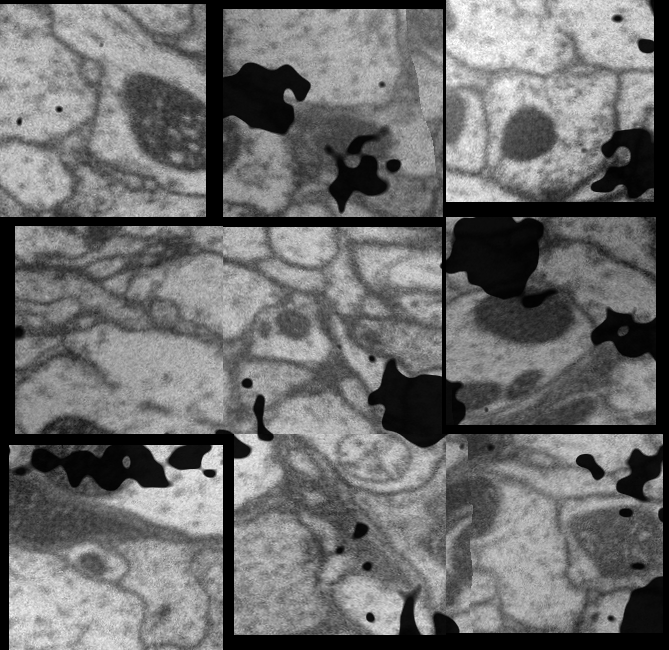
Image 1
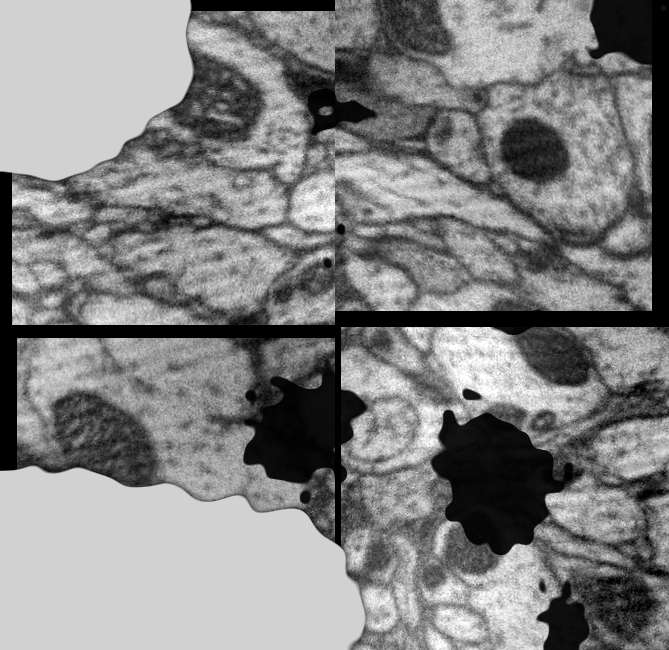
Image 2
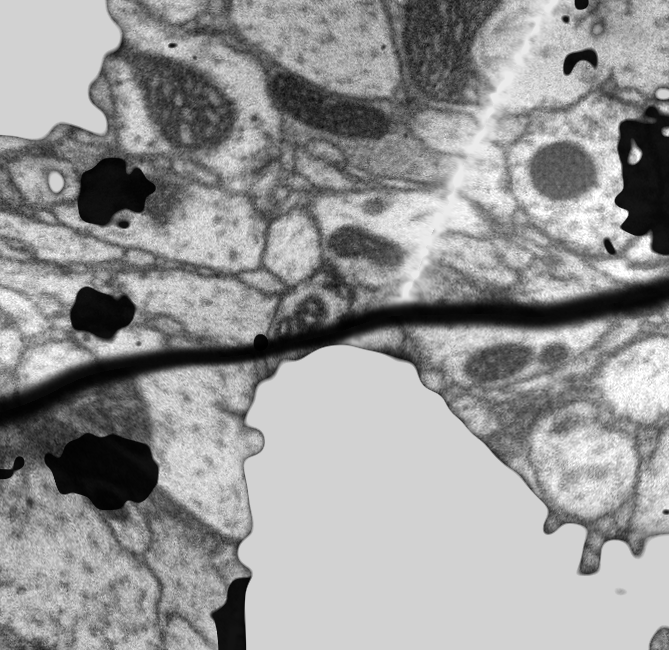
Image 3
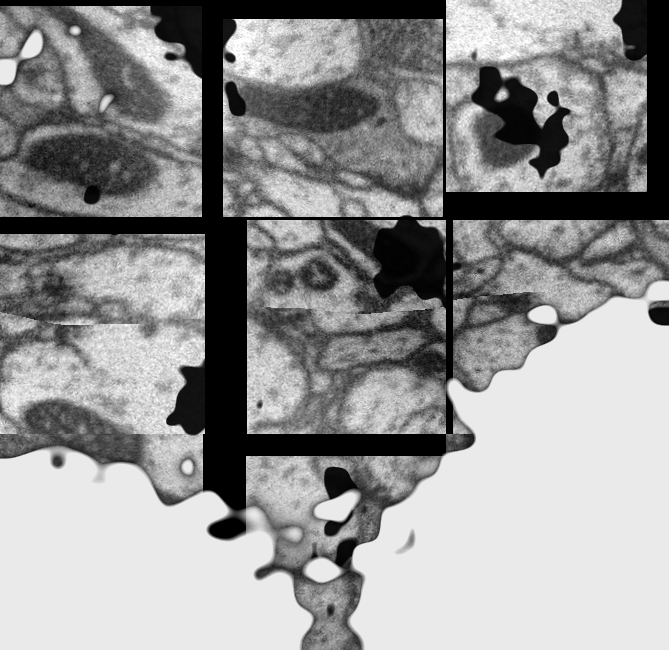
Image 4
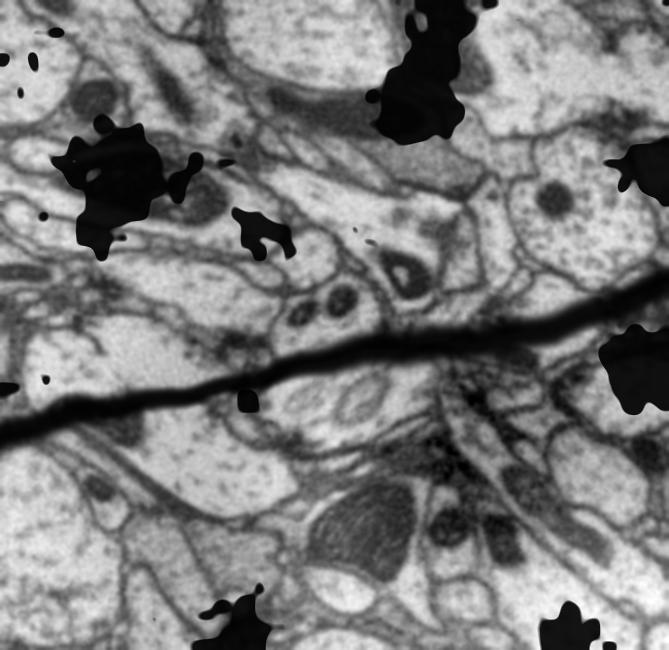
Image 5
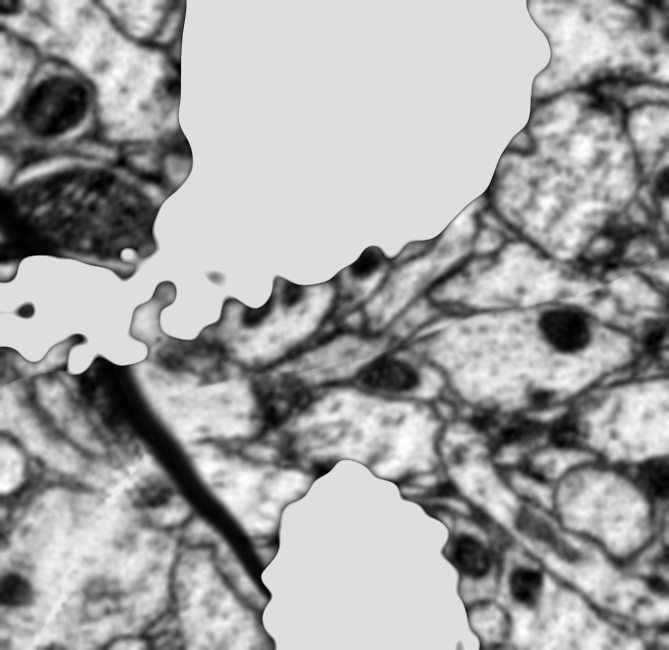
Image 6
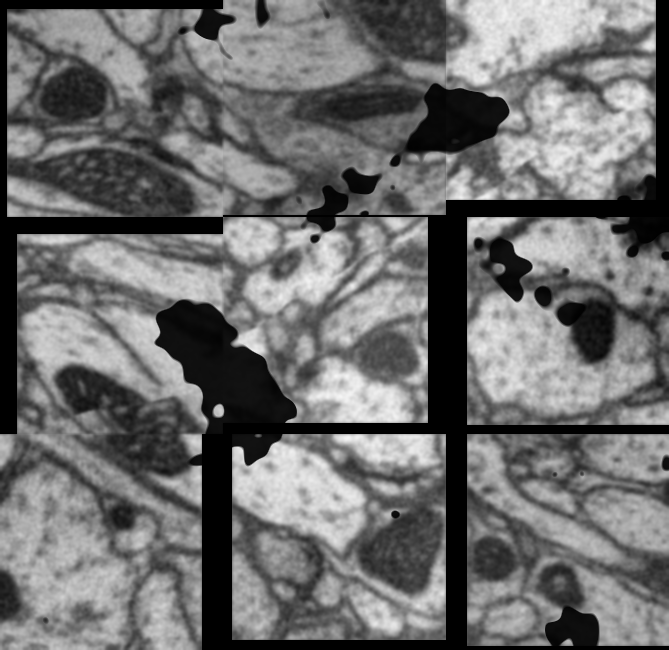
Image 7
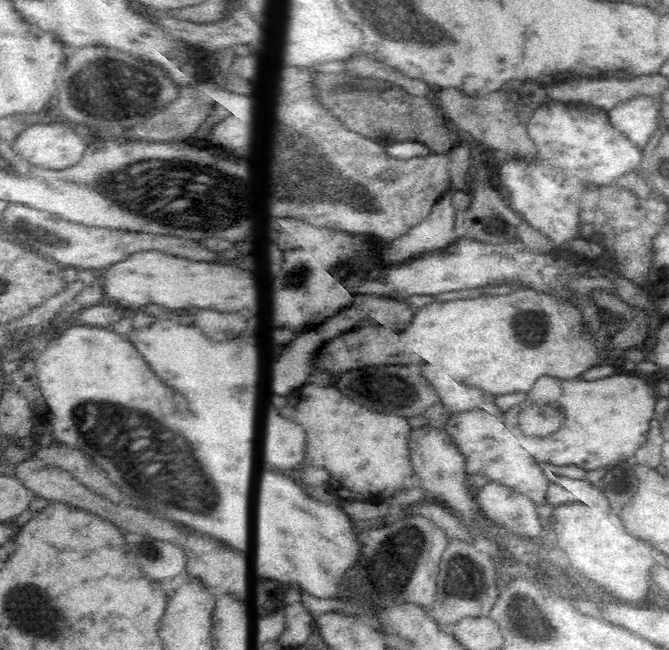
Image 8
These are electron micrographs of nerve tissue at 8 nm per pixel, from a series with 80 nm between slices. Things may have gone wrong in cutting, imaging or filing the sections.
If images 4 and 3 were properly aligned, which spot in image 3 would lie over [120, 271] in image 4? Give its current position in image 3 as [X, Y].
[174, 294]

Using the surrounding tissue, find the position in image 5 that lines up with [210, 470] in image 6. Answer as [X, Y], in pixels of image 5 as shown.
[194, 440]

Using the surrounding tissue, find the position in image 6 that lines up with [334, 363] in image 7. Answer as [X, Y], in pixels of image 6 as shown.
[333, 392]

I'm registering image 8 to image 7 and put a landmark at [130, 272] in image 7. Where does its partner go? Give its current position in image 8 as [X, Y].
[166, 284]

